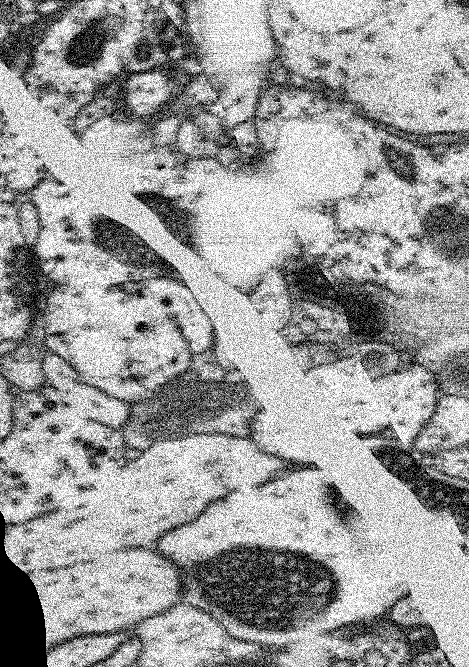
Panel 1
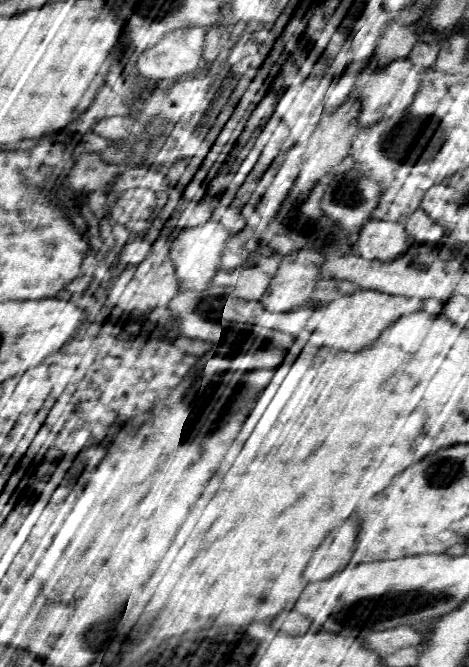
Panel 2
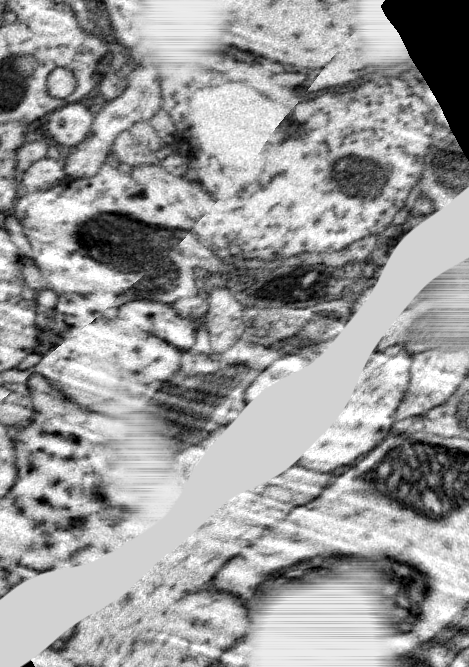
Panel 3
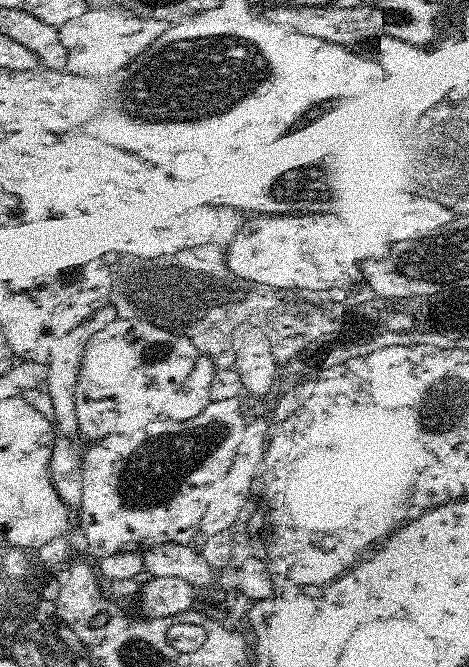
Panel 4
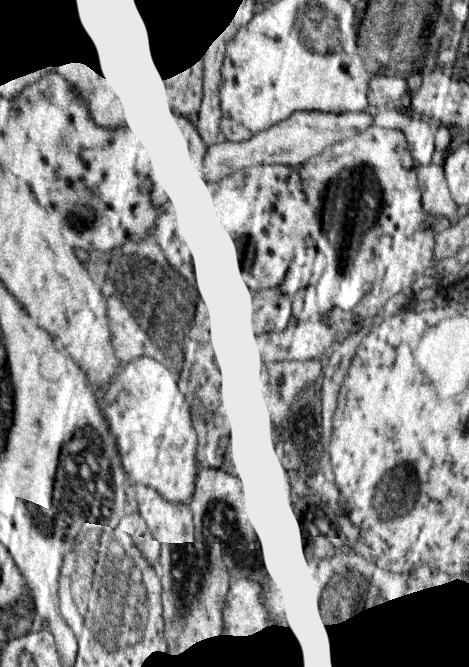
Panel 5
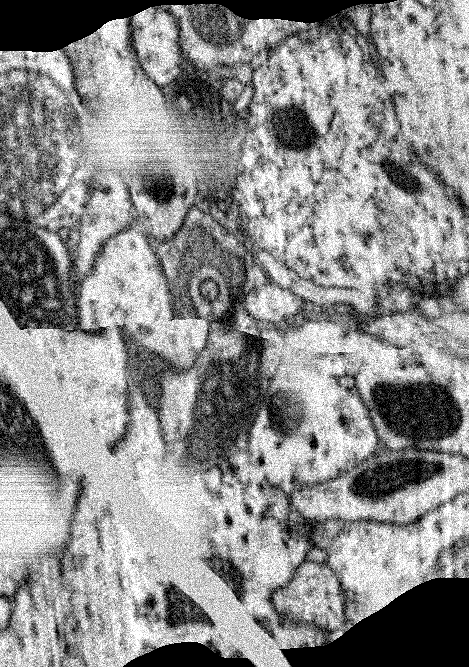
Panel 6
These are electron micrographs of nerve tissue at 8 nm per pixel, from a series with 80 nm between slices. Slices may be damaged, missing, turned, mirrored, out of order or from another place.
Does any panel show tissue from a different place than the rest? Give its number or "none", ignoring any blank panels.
2

